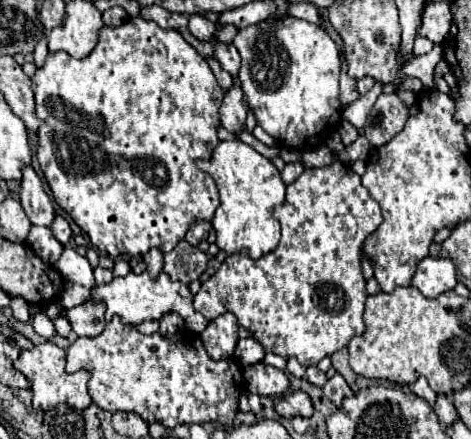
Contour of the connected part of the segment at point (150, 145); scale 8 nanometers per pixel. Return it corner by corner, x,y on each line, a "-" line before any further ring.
141,17
127,19
119,27
103,27
99,33
99,43
97,47
85,57
85,59
75,59
65,51
49,53
45,65
37,69
33,75
33,91
35,91
35,101
37,101
37,117
43,121
37,135
39,135
39,149
37,157
41,163
41,169
45,173
45,179
51,187
51,193
57,201
57,205
69,213
69,217
85,231
99,251
107,253
111,259
117,259
121,255
129,257
143,257
149,249
157,247
161,253
169,253
187,233
187,229
195,221
211,221
213,213
219,205
219,191
215,187
215,181
203,173
197,167
197,161
211,159
213,149
219,145
217,139
217,129
219,129
219,107
223,101
223,89
219,87
209,63
205,57
201,57
175,29
161,29
155,21
145,21

